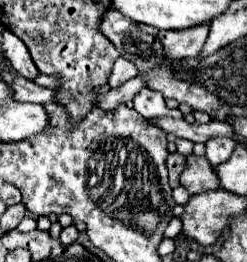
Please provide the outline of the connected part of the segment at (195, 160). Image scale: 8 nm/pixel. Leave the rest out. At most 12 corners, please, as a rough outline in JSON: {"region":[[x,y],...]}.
{"region":[[195,154],[187,158],[181,186],[189,194],[219,188],[213,166]]}

